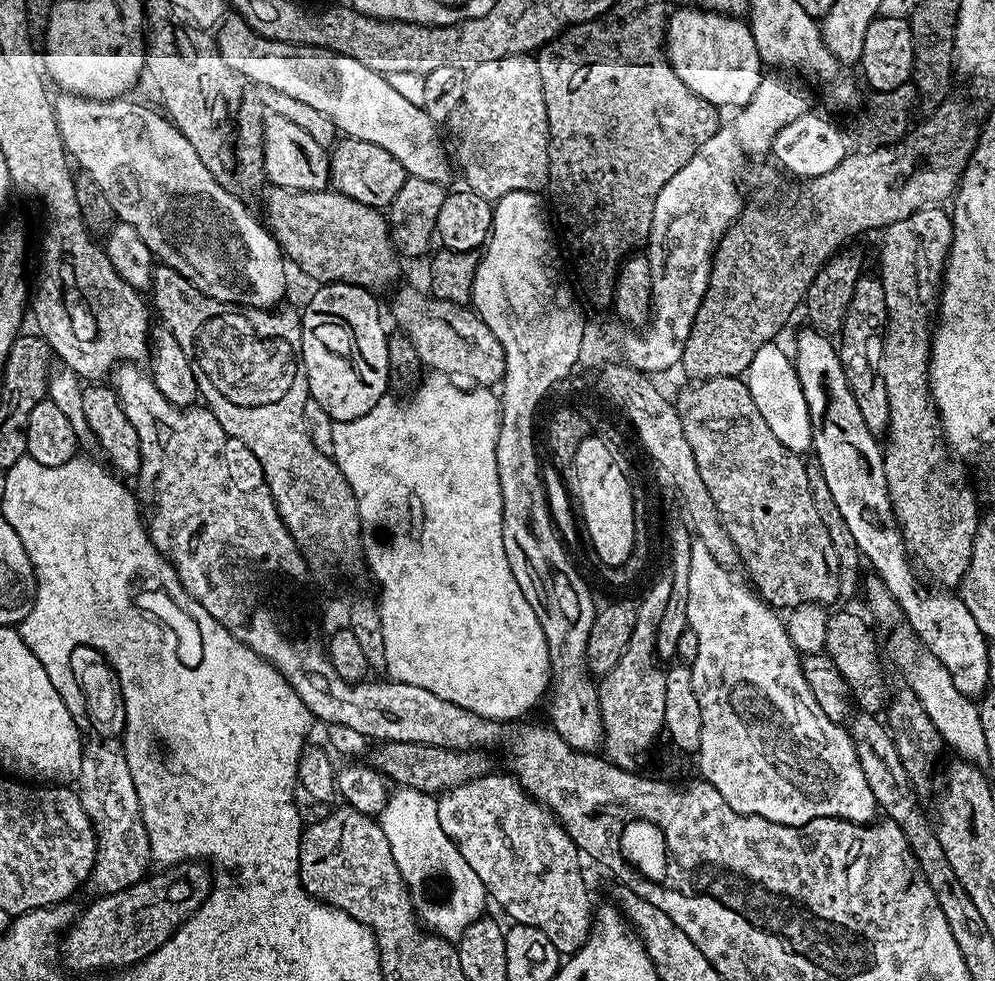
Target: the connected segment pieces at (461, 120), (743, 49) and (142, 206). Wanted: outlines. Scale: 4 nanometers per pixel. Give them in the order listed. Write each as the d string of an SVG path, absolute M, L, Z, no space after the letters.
M525 54L522 56L507 56L506 58L498 58L494 62L482 62L478 67L471 69L467 73L468 85L466 86L466 94L462 98L462 102L458 106L458 110L454 110L454 114L449 118L446 128L452 131L452 144L456 147L456 156L454 152L454 160L460 163L460 172L464 175L464 180L471 191L478 193L483 200L495 202L501 200L506 194L511 192L534 192L539 193L541 189L548 183L548 167L550 166L550 158L548 157L548 114L546 112L546 94L542 90L542 73L538 70L538 62L536 56Z
M699 6L677 7L668 17L666 51L678 78L682 78L694 94L706 98L706 102L739 106L748 104L756 96L762 79L762 61L752 29L743 19L721 16Z
M60 94L55 97L54 107L56 109L58 130L62 134L64 151L68 153L79 171L90 174L90 178L94 178L94 182L98 182L98 187L102 189L103 203L107 207L109 204L116 211L117 217L115 219L119 223L134 226L134 230L138 230L142 242L146 242L146 246L152 252L153 257L161 265L173 268L178 274L182 274L182 278L186 278L198 290L202 290L202 294L206 294L210 298L214 298L223 304L239 306L245 310L250 308L272 310L279 305L276 303L283 298L284 291L288 288L288 276L284 273L286 257L280 251L279 242L272 237L272 233L268 231L267 227L261 221L259 224L248 213L248 208L244 205L247 203L241 197L230 194L225 188L218 186L214 174L210 174L210 170L206 170L202 158L198 158L197 152L194 151L194 146L190 146L190 142L186 142L186 138L176 129L176 125L168 119L167 115L164 115L158 110L155 112L154 109L147 108L144 104L135 104L132 98L121 98L119 100L87 100L85 96Z

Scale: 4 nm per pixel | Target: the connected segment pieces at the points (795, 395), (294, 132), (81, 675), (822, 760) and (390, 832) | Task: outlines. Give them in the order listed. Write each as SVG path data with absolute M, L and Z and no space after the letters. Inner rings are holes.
M776 342L767 344L754 354L754 362L750 362L746 373L746 383L754 406L758 406L762 418L766 418L766 426L770 426L774 438L778 438L786 450L804 454L812 447L810 410L806 406L806 394L802 394L802 382L798 382L793 357L789 353L787 356L778 345Z
M269 115L264 122L264 172L271 187L286 188L290 192L322 192L329 187L332 179L330 152L325 145L314 142L306 130L294 126L294 122Z
M90 650L77 651L72 658L72 669L80 682L84 704L88 707L87 723L92 724L93 730L100 735L100 740L92 740L89 744L87 741L80 753L78 795L82 810L86 810L97 838L96 865L92 868L90 880L93 885L96 883L100 887L101 893L107 894L145 879L149 871L147 868L152 864L150 842L142 822L138 790L134 790L134 778L130 778L130 766L124 757L123 747L118 742L108 740L117 729L116 705L119 696L112 687L115 676L108 672L109 667L105 663L100 663L96 668L96 660Z
M699 542L693 543L686 614L691 635L696 635L696 657L692 662L690 661L690 669L694 692L697 695L702 714L701 748L698 753L699 775L706 782L710 782L710 786L714 786L714 790L718 790L718 794L722 794L722 798L726 798L726 802L730 802L730 810L743 816L766 818L770 822L778 822L782 826L794 826L795 828L814 822L814 818L826 818L827 816L839 816L840 819L849 820L855 824L869 825L873 823L878 816L874 790L870 790L870 782L866 782L866 774L862 774L862 766L858 762L858 754L852 745L849 729L830 722L830 718L826 718L826 714L822 714L818 702L814 702L814 694L806 682L804 671L800 665L801 653L792 645L785 628L785 621L781 618L779 620L776 617L779 615L765 604L751 587L748 587L749 589L743 588L732 575L733 573L729 569L714 562L714 557L711 556L710 550L706 550L706 546L702 546Z
M397 787L389 795L388 804L380 811L378 819L390 842L404 883L408 885L408 891L413 897L419 898L423 894L424 883L431 876L441 872L448 879L448 884L452 887L448 892L448 901L441 906L440 912L429 918L427 927L432 930L438 929L439 935L444 939L455 941L461 931L485 915L486 893L478 874L470 870L470 862L462 858L458 846L448 837L446 830L442 830L442 822L438 822L436 801L435 795L413 788ZM439 924L440 928L436 928Z

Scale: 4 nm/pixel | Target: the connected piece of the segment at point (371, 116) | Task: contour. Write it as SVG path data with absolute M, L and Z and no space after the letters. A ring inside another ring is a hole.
M232 14L227 17L219 25L218 31L215 33L216 45L220 48L222 59L225 60L226 66L230 66L230 70L238 70L238 74L242 74L246 78L250 78L261 89L269 88L270 90L278 90L278 94L290 94L290 98L298 98L298 102L306 102L306 106L314 106L314 110L321 111L326 114L336 127L337 133L343 134L345 137L361 140L362 142L374 142L374 146L382 146L382 150L389 151L394 154L394 158L398 158L398 162L402 162L402 166L408 172L409 176L414 178L426 178L430 182L438 182L444 184L448 176L448 160L450 164L450 156L444 153L444 144L440 141L441 129L429 118L426 110L414 102L409 102L402 94L398 94L395 83L389 77L383 76L381 72L370 70L370 66L362 66L362 62L358 62L358 58L350 58L341 52L331 52L328 48L311 48L309 44L287 44L286 42L278 42L271 40L265 36L260 36L253 30L242 17Z

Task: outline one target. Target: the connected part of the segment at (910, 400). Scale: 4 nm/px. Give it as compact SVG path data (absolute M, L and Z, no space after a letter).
M943 207L924 208L920 212L910 214L910 218L902 218L902 222L894 222L883 229L882 236L884 245L880 248L878 279L882 282L882 290L886 294L888 321L882 346L880 377L886 386L886 402L890 402L886 433L888 444L886 440L882 448L886 486L890 494L892 512L904 534L904 546L908 549L911 563L921 573L924 571L934 583L940 584L936 586L960 586L963 585L964 576L971 566L972 542L978 535L976 502L972 498L971 490L964 485L959 470L955 468L957 465L946 451L940 413L932 402L932 392L928 388L928 363L932 357L934 317L938 312L944 268L948 265L952 245L952 218Z

